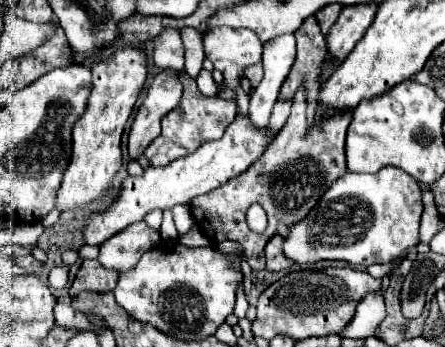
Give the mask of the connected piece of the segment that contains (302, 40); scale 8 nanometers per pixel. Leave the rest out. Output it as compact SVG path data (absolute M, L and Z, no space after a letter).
M307 17L307 21L295 31L297 37L297 59L291 67L289 77L285 79L279 97L293 97L299 85L305 85L309 91L309 121L313 121L315 105L317 105L317 93L319 93L319 65L327 55L327 43L319 29L319 23L315 17Z

